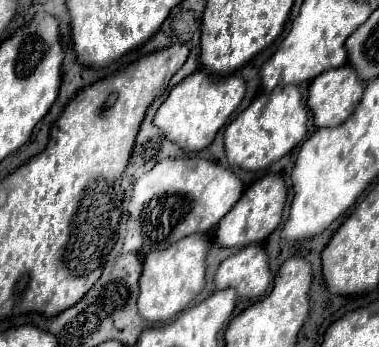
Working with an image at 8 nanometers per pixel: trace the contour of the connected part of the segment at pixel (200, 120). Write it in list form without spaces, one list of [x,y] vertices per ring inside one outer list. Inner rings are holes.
[[[196,71],[194,75],[188,75],[182,83],[178,83],[170,91],[170,95],[160,105],[154,117],[154,125],[180,149],[188,153],[198,153],[206,149],[214,141],[218,129],[226,125],[232,111],[244,99],[244,91],[246,91],[246,83],[240,75],[214,77],[208,75],[206,71]]]

